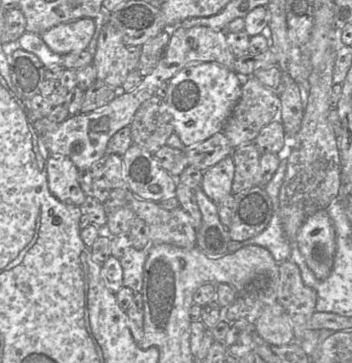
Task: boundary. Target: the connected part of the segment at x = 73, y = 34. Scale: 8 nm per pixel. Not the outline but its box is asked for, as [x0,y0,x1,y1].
[41,19,96,55]

